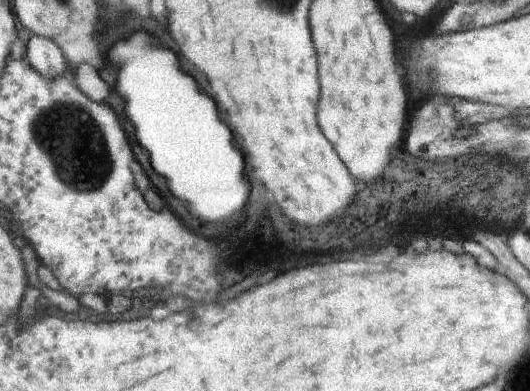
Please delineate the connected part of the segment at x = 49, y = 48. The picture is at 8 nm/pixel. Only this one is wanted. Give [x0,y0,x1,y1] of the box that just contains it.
[25,35,67,79]

